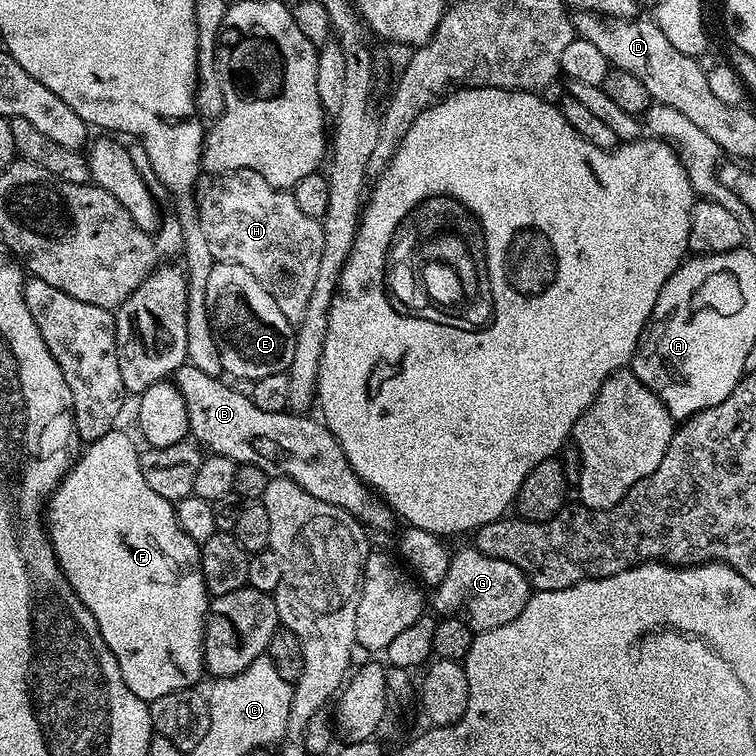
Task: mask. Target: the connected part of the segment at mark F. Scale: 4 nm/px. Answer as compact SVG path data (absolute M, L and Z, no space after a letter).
M113 430L105 434L102 438L91 441L76 457L68 473L64 476L64 481L56 487L46 504L46 531L49 540L52 541L52 549L57 560L60 561L60 568L64 571L68 584L76 593L77 598L87 606L94 614L98 622L98 630L106 642L108 649L114 654L118 662L118 670L122 670L122 678L138 698L145 702L151 702L162 698L162 694L170 694L174 690L183 688L195 688L201 682L200 675L205 675L203 640L205 620L208 618L210 593L204 575L200 573L200 545L195 544L191 538L182 530L182 526L176 517L176 509L173 501L162 498L162 494L154 494L150 486L146 486L144 477L144 465L141 453L136 453L137 441L127 436L124 432Z

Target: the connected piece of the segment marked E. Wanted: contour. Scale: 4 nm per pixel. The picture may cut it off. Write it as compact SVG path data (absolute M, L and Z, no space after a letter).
M213 263L210 270L210 278L206 281L206 306L208 307L208 321L212 324L212 333L218 346L218 354L222 358L222 366L230 377L237 376L240 380L255 382L273 376L279 372L287 373L290 362L294 358L294 342L296 334L293 321L278 310L278 302L262 290L262 282L246 270L246 266L237 264Z

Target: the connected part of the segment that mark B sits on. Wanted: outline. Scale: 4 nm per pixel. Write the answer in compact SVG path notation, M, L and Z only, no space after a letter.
M187 362L174 373L175 386L186 402L188 430L197 445L208 447L211 455L230 458L237 466L258 466L258 470L270 478L287 476L298 482L302 490L314 494L314 498L322 498L322 502L330 502L330 506L345 508L369 529L391 526L394 521L392 509L377 502L372 489L354 474L338 438L334 438L323 422L291 410L262 410L247 391L239 392L224 382L221 377L202 374L198 366Z

